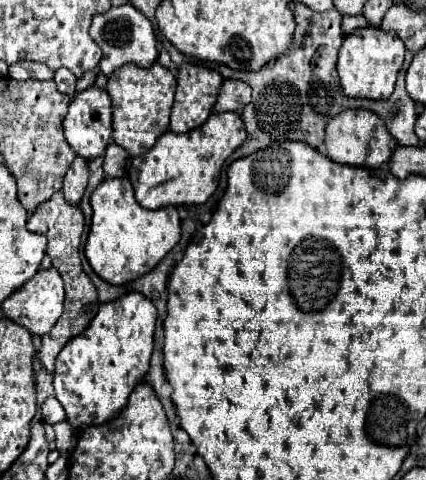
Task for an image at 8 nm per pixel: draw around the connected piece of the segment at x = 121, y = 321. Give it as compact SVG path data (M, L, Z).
M129 292L121 296L121 300L101 304L91 324L59 352L53 372L55 398L65 410L65 420L75 430L85 430L91 424L105 424L127 406L129 394L143 382L149 370L155 320L157 310L153 302L139 292Z

